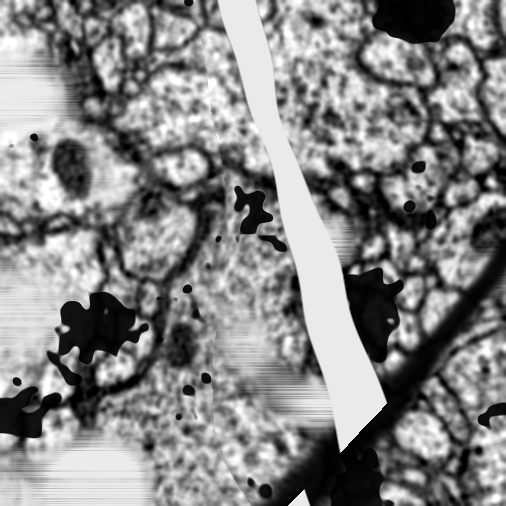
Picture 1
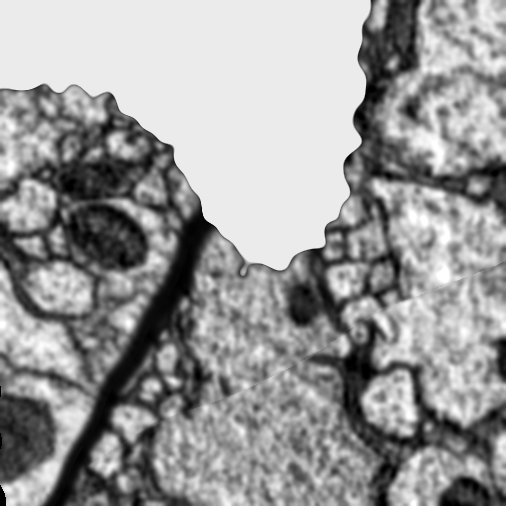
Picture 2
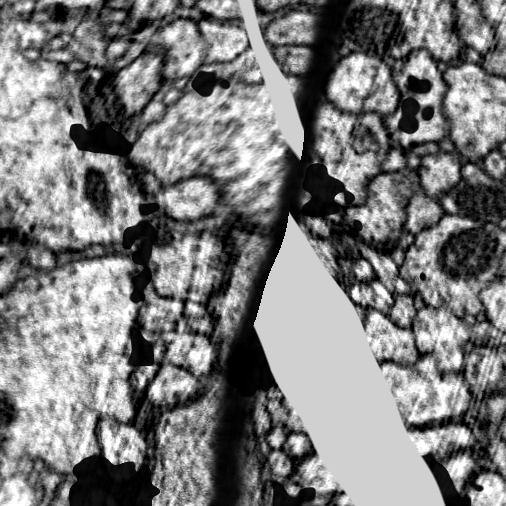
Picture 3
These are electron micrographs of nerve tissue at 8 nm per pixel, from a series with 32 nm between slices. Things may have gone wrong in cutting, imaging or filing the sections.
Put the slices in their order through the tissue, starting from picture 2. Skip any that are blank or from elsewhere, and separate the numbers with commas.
2, 3, 1

